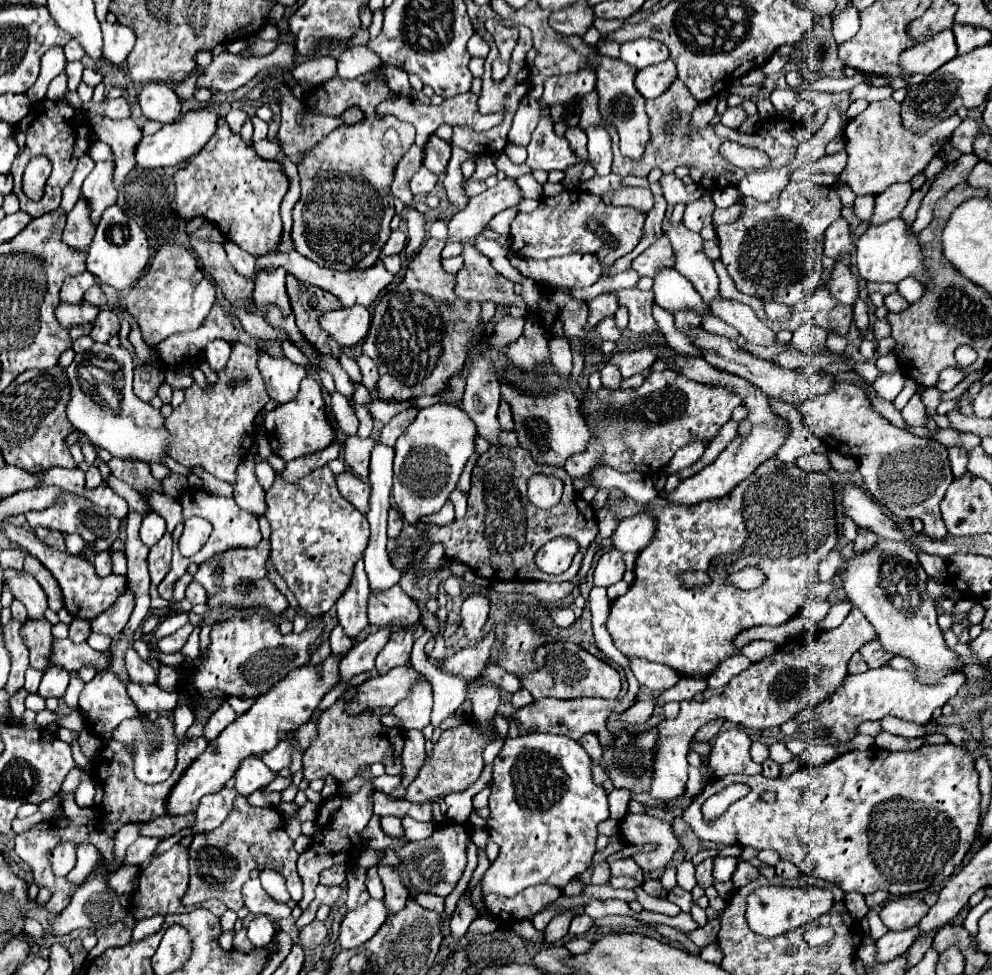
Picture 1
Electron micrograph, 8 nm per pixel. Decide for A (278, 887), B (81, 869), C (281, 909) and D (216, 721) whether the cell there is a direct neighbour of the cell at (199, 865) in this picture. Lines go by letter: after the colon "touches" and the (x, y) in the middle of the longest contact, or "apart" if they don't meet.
A: touches (282, 876)
B: apart
C: touches (241, 892)
D: apart

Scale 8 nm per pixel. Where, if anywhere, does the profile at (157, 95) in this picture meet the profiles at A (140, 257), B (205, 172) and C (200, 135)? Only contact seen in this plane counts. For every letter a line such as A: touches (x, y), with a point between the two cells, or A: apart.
A: apart
B: apart
C: touches (173, 122)

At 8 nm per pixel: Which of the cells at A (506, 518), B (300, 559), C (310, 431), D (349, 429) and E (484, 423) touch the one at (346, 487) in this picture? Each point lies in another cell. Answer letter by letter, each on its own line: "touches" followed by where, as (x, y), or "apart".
A: apart
B: touches (347, 499)
C: apart
D: apart
E: apart

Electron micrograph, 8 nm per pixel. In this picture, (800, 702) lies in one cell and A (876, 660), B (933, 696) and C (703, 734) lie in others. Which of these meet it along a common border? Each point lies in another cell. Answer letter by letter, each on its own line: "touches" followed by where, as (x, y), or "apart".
A: touches (866, 641)
B: touches (832, 692)
C: touches (706, 723)

